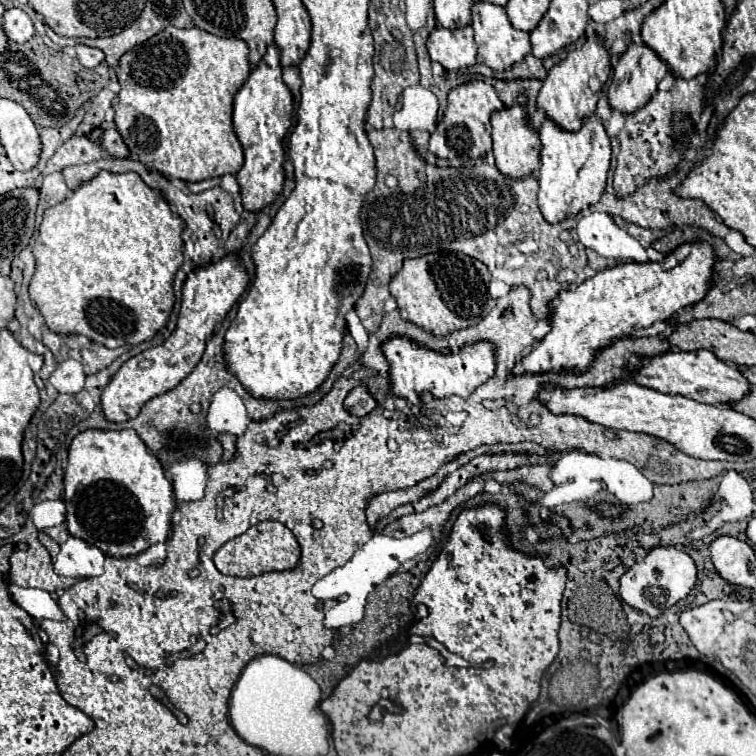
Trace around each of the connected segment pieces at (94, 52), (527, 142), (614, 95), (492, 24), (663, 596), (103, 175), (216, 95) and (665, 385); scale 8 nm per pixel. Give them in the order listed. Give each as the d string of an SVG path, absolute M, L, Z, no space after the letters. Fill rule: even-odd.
M78 44L76 46L76 58L80 60L80 64L84 66L84 68L96 68L102 60L104 60L104 54L102 54L102 50L98 50L98 48L88 48L88 46L82 46L82 44Z
M520 96L512 108L504 108L500 112L492 114L492 142L494 142L494 158L496 158L496 168L502 172L506 178L526 178L530 174L536 174L540 170L540 138L532 128L528 126L526 120L526 110L524 110L526 98Z
M630 44L630 48L626 50L626 54L620 56L616 68L614 68L614 76L612 76L612 84L608 86L608 104L612 110L618 110L622 114L634 114L636 110L640 110L656 92L658 82L668 74L666 64L644 44Z
M476 2L472 6L472 28L474 28L476 44L478 44L478 58L482 58L482 62L496 72L510 70L514 64L522 62L526 54L530 54L528 34L512 28L506 16L506 10L502 6L494 6L490 2Z
M672 546L654 548L642 562L636 562L620 578L620 600L634 610L648 614L650 618L658 618L666 608L686 598L694 584L696 584L696 564L686 552L676 550Z
M100 172L96 178L90 182L84 182L78 190L72 192L66 200L58 202L56 206L48 208L44 212L44 220L38 230L38 238L34 244L34 258L36 258L36 272L30 282L30 300L32 304L40 310L40 314L46 320L46 326L56 332L56 334L82 334L90 338L96 344L102 344L106 348L118 348L124 344L140 344L144 340L150 340L160 328L166 326L168 316L174 306L174 292L172 292L172 282L176 270L182 266L182 230L186 228L186 222L178 218L164 200L164 196L158 190L148 188L142 178L136 172L126 172L126 174L112 174L112 172Z
M168 26L166 30L162 30L154 38L150 38L144 44L126 52L120 58L118 72L116 72L122 90L118 94L118 104L114 106L114 124L116 124L122 140L126 142L126 146L130 150L130 156L134 160L140 160L150 172L158 172L162 176L178 178L178 180L184 180L184 182L200 182L200 180L208 180L208 178L214 178L214 176L236 174L244 164L244 152L242 152L242 146L240 146L234 130L232 130L232 100L234 100L234 94L246 82L248 74L250 74L250 64L248 64L246 42L242 42L240 38L220 38L220 36L214 36L214 34L206 34L204 30L200 30L196 26L190 28L190 30L180 30L180 28L174 28L174 26Z
M670 350L654 358L642 358L642 366L632 372L632 380L640 386L648 386L664 394L680 394L702 404L734 404L750 392L746 376L736 366L718 360L710 350Z

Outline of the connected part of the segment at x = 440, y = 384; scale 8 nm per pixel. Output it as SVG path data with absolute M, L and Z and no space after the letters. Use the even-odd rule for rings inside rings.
M392 338L382 346L382 352L390 362L390 382L392 382L394 394L410 400L412 404L420 404L418 394L422 390L430 390L436 398L446 398L452 394L466 398L474 392L476 386L486 382L496 368L494 346L490 342L476 342L476 344L464 346L456 354L452 352L436 354L408 338Z

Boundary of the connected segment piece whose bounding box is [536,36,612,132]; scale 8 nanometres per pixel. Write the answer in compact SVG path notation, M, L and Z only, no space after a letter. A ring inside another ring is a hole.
M590 36L582 48L576 48L572 52L568 52L568 56L564 60L560 60L546 76L544 86L536 98L536 106L540 110L544 110L546 118L552 120L558 128L568 130L568 132L578 132L582 122L594 114L596 110L596 102L598 96L596 92L590 90L588 82L590 78L596 78L600 84L604 84L608 80L612 66L610 66L610 54L608 50L602 46L602 38L600 36Z

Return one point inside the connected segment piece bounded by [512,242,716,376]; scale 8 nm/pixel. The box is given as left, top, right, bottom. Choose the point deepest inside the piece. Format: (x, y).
(611, 305)

